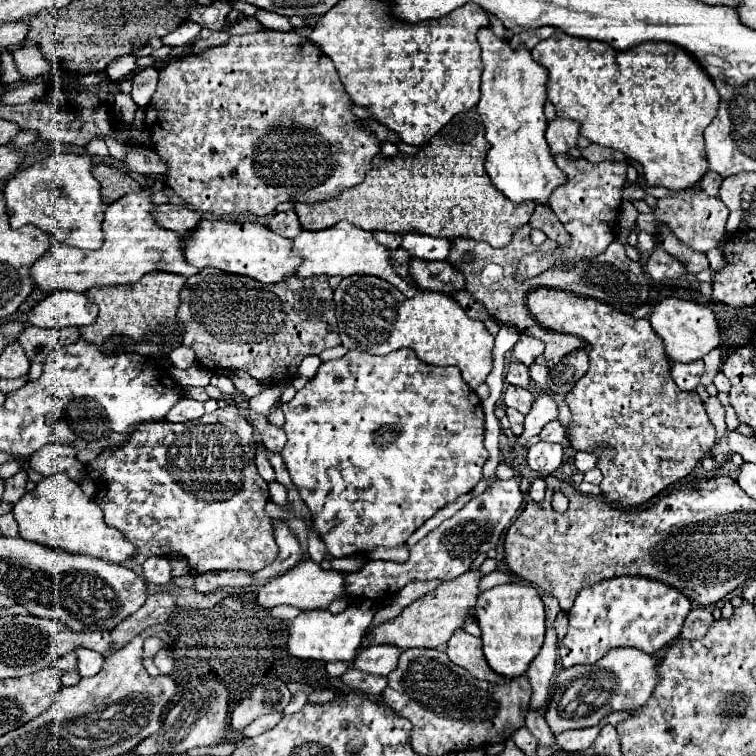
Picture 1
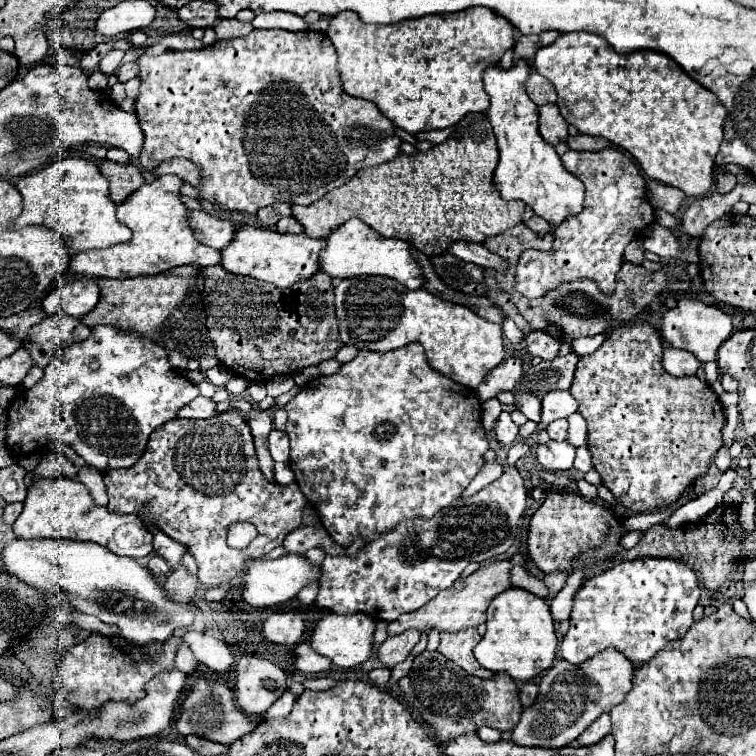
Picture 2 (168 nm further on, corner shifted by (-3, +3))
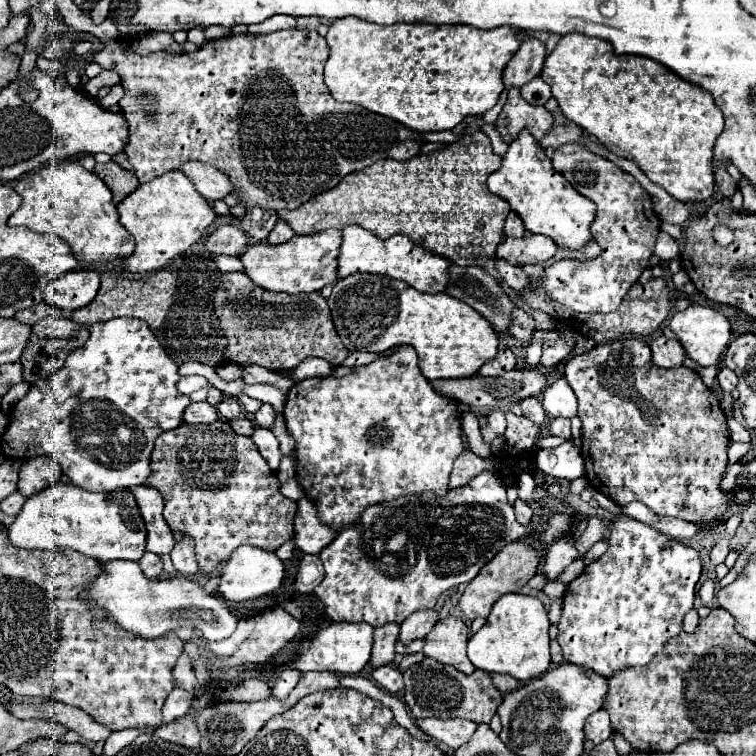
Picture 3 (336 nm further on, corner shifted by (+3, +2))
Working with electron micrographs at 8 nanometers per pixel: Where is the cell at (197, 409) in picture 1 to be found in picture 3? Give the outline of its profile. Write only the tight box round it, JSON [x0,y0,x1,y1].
[183,401,219,425]

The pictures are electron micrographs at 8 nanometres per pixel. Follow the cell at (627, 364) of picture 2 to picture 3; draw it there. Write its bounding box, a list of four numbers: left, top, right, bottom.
[563,339,751,529]

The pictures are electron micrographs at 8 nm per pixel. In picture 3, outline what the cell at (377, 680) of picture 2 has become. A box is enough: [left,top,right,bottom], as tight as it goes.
[373,665,403,693]

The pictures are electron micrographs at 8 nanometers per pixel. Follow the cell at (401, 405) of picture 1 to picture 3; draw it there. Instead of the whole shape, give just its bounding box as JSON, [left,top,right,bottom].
[285,345,463,531]

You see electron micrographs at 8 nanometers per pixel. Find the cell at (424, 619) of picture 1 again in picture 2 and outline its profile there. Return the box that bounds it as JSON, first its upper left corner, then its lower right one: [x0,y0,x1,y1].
[389,560,511,634]

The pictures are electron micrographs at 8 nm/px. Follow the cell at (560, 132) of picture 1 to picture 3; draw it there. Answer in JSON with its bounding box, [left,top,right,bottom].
[493,87,553,143]

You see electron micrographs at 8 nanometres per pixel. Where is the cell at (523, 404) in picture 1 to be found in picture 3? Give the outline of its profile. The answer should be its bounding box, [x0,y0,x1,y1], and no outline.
[521,397,545,423]

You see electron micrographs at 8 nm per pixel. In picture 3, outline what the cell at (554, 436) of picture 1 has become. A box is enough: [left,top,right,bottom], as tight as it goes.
[549,417,571,441]

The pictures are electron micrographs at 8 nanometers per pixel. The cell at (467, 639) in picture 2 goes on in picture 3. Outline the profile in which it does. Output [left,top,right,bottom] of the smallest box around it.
[423,615,475,675]

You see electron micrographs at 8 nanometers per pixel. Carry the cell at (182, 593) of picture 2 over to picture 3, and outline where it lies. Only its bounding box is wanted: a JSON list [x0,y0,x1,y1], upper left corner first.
[171,535,197,575]

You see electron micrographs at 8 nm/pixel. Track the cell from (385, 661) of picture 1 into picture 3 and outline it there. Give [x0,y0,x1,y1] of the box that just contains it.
[399,607,441,647]

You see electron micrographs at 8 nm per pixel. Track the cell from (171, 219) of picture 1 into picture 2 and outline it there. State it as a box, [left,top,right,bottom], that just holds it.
[187,210,235,250]

